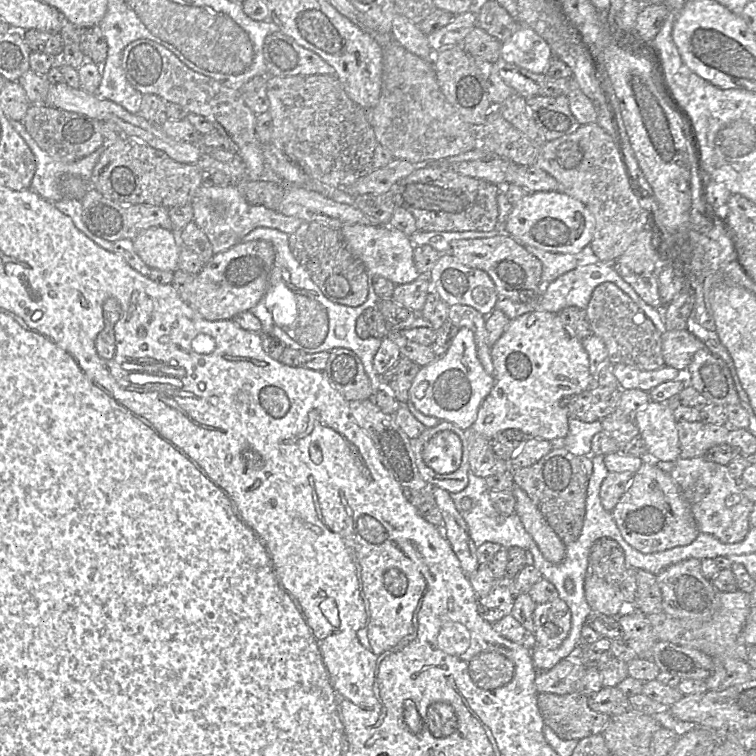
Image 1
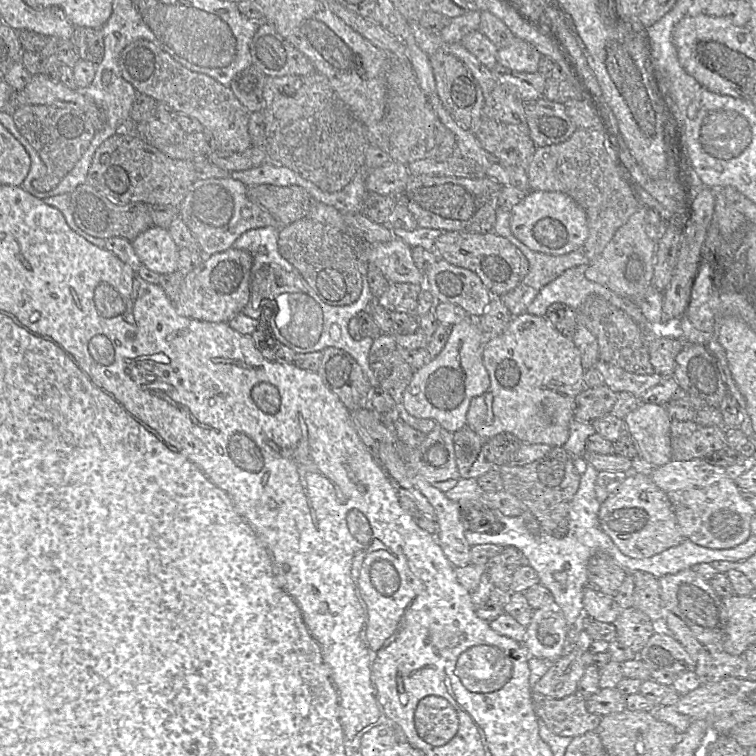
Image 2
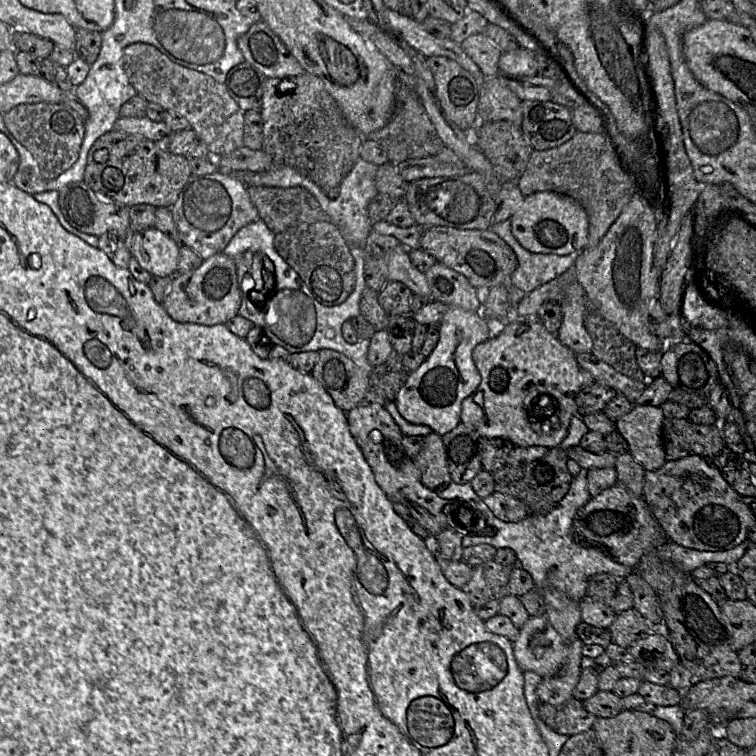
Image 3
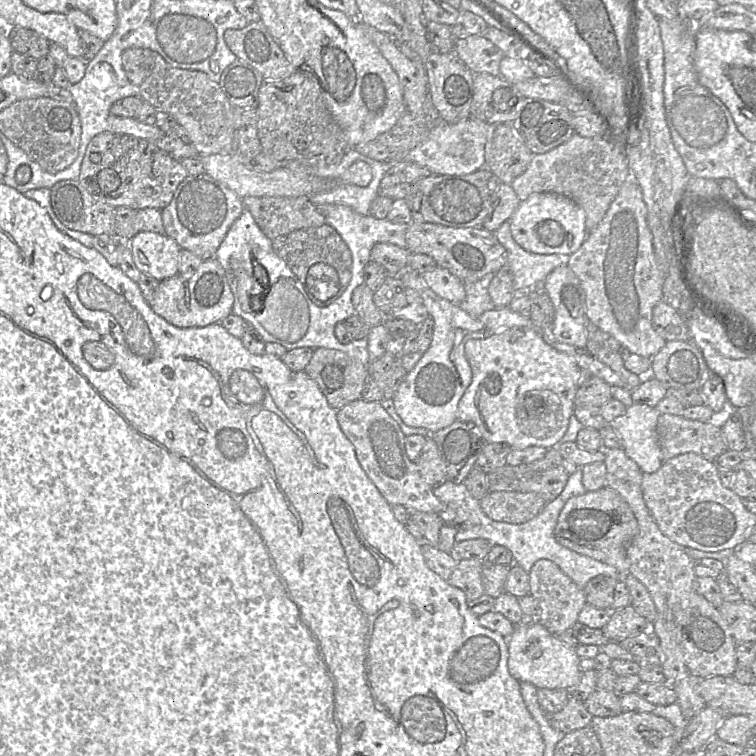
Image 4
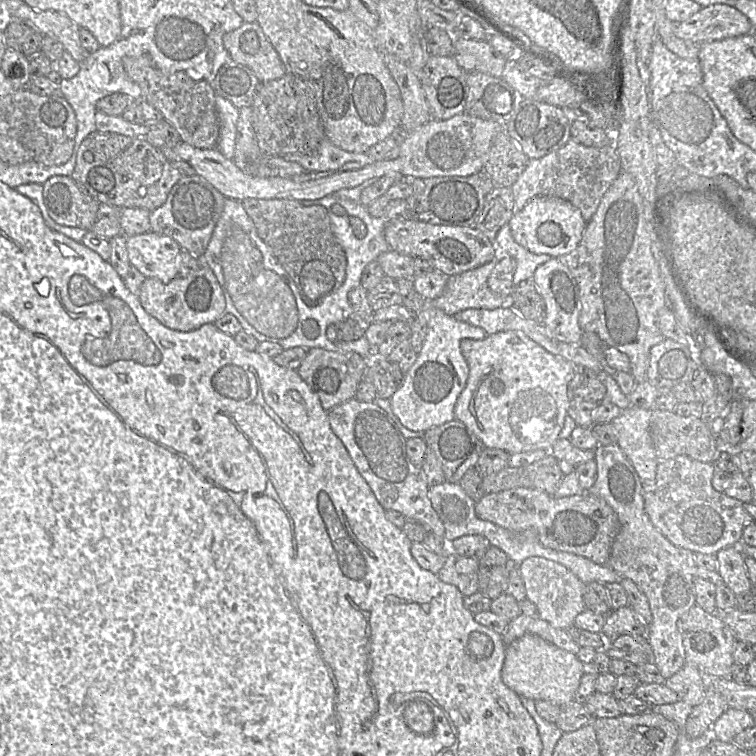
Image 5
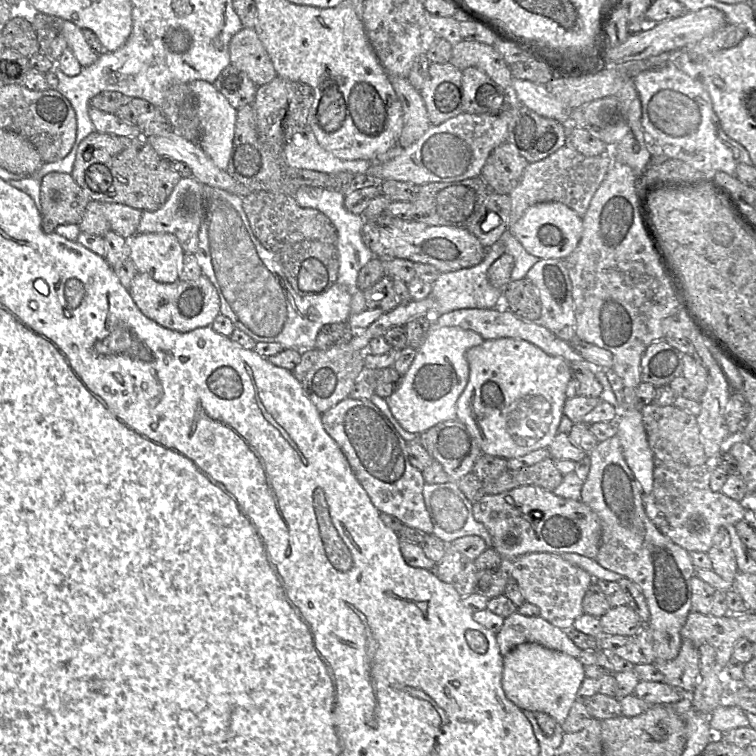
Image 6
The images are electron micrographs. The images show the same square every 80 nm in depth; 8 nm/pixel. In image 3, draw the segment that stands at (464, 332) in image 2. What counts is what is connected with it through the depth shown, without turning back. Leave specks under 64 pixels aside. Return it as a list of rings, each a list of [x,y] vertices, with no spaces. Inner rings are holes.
[[[448,306],[441,319],[440,337],[433,352],[416,370],[410,372],[407,381],[400,389],[395,404],[404,419],[412,424],[429,426],[433,432],[444,435],[461,422],[462,401],[480,385],[481,375],[473,361],[472,352],[476,345],[489,339],[489,328],[481,313]]]

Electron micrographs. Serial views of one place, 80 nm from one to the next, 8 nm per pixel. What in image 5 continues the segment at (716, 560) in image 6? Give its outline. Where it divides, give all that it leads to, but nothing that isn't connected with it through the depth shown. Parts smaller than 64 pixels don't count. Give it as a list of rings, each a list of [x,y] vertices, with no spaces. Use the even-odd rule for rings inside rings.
[[[734,546],[726,547],[715,554],[717,560],[716,571],[722,577],[724,584],[735,595],[754,592],[748,577],[744,562],[744,555]]]

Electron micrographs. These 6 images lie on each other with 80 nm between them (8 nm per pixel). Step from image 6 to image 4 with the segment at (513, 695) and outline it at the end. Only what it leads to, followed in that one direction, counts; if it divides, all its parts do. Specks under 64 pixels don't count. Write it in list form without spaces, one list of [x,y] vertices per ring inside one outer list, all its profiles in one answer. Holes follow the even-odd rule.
[[[526,620],[514,628],[508,638],[508,671],[519,682],[529,682],[537,689],[573,690],[580,681],[580,658],[575,648],[564,644],[537,620]]]

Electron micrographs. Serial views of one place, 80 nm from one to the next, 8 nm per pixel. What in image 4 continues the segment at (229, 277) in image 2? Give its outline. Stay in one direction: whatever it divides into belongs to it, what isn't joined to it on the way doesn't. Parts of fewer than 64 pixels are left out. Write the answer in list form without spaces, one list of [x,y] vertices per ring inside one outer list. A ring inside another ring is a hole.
[[[215,258],[202,261],[191,274],[178,273],[160,281],[153,299],[148,302],[157,315],[178,328],[205,327],[219,323],[232,313],[233,303],[234,296],[225,270]]]

